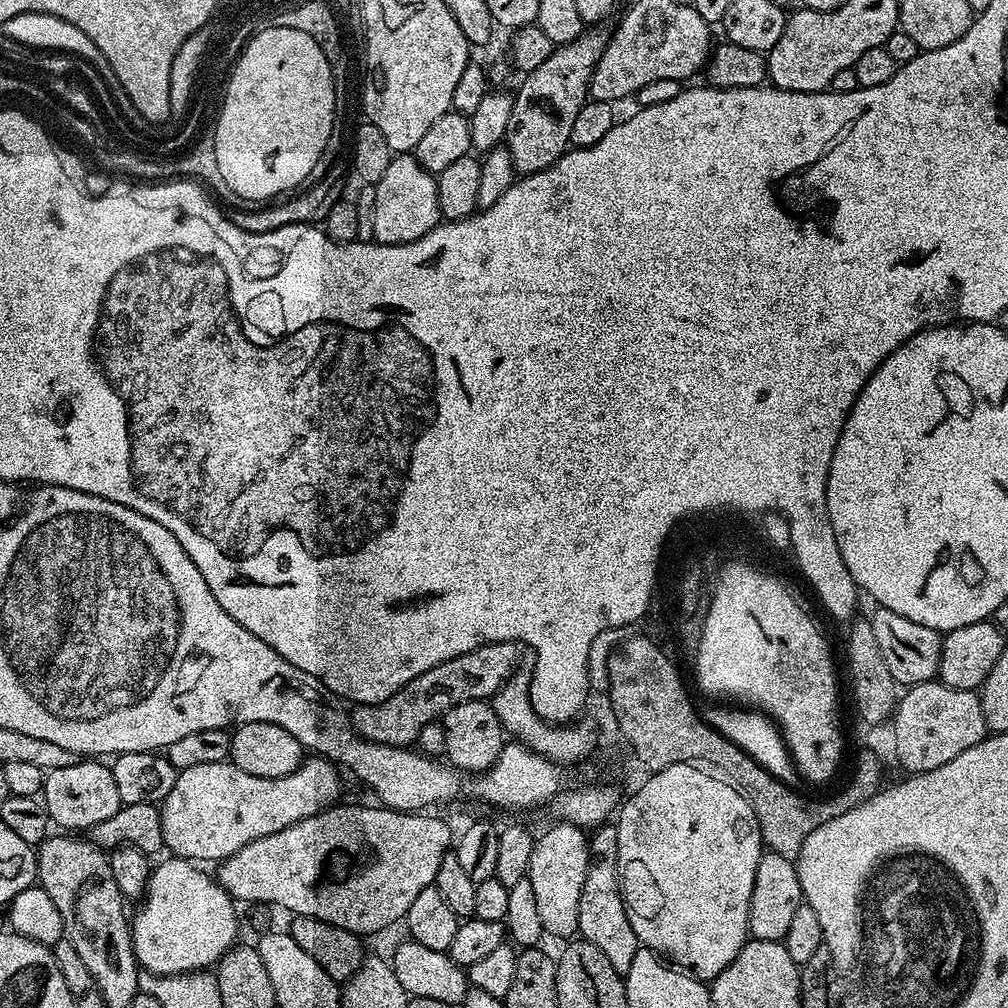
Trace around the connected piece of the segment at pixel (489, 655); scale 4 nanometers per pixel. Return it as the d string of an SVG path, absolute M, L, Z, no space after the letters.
M511 640L483 644L470 654L458 654L450 662L442 662L426 674L418 674L409 684L403 684L390 698L377 704L358 704L351 709L352 726L359 736L375 744L408 748L420 736L427 724L439 721L456 704L495 697L502 685L517 671L521 649Z

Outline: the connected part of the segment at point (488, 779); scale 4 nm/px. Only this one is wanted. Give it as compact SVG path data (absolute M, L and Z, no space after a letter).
M519 742L505 743L495 762L485 772L473 775L468 784L468 792L476 800L485 800L488 804L500 808L532 808L535 804L555 801L565 787L561 765L557 761L549 760L541 752L534 752L527 744Z

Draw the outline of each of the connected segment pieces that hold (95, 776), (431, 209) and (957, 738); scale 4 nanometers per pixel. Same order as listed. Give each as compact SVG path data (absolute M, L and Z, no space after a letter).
M80 758L75 764L62 766L44 777L42 803L48 819L60 830L91 830L98 822L106 822L113 814L118 814L122 806L118 798L118 785L107 763L96 758Z
M412 154L393 155L386 174L374 185L372 196L372 236L378 244L416 242L441 223L436 176L427 172Z
M935 679L909 687L897 699L890 727L896 756L908 774L938 770L938 766L946 766L958 754L966 754L970 746L978 746L989 735L979 695L973 690L951 688Z

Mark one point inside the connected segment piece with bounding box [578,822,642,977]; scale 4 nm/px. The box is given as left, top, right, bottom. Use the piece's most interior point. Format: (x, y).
(602, 919)

